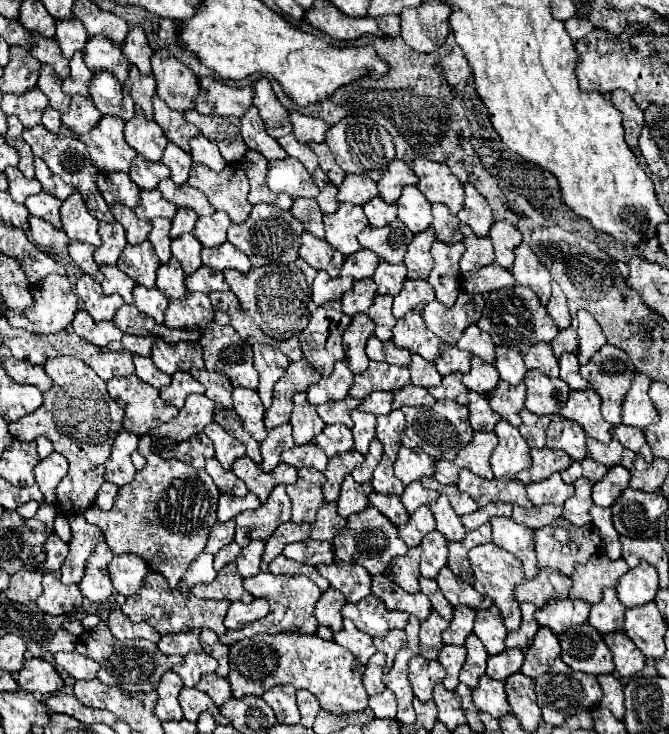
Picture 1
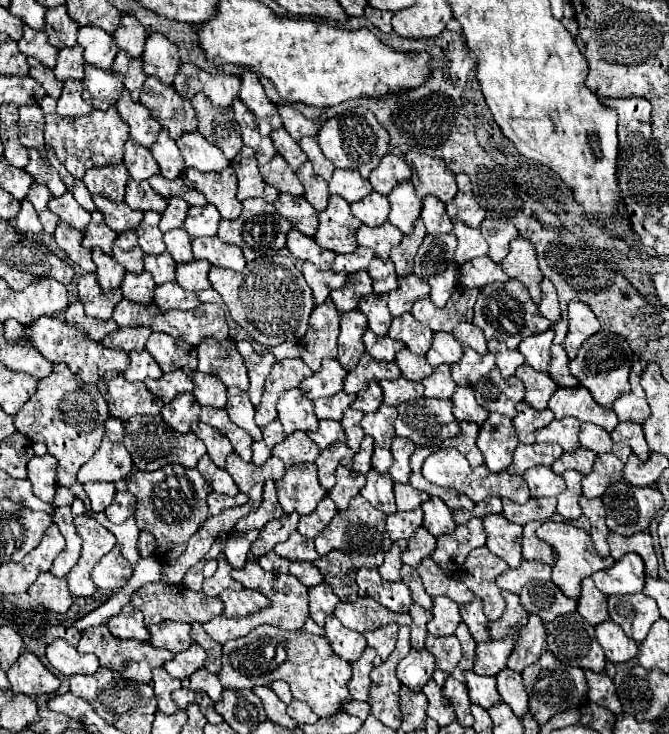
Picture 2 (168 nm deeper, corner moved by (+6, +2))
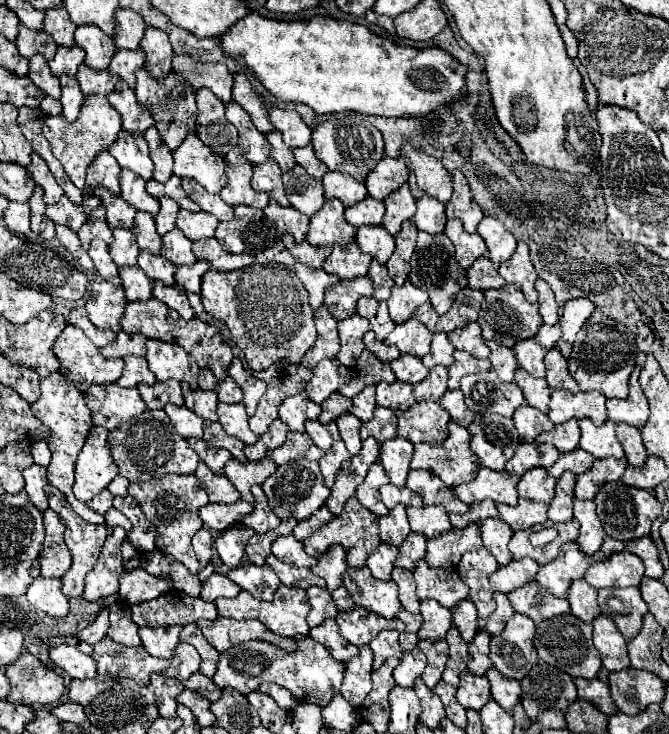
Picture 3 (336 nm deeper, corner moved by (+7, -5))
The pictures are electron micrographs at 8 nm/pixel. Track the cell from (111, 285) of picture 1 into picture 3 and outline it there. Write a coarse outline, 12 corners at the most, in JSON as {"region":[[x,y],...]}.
{"region":[[92,241],[88,249],[102,279],[120,285],[118,267],[104,241]]}

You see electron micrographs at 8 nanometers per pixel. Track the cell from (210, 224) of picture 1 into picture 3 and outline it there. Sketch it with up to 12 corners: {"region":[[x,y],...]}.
{"region":[[184,211],[176,227],[190,239],[214,237],[218,227],[210,213]]}

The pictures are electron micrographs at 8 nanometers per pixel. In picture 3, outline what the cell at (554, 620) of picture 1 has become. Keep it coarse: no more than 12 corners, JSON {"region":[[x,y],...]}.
{"region":[[536,581],[512,589],[516,613],[534,623],[570,611]]}

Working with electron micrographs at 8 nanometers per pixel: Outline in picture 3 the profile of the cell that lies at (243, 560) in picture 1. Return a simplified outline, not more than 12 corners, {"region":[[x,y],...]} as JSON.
{"region":[[242,525],[228,527],[214,539],[220,559],[230,569],[240,565],[254,535]]}

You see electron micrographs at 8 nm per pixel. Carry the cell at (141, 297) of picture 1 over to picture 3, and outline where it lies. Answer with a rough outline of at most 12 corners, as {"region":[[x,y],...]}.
{"region":[[120,267],[128,301],[148,301],[152,281],[140,267]]}

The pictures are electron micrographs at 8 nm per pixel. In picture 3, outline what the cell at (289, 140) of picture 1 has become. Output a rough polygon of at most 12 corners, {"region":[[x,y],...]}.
{"region":[[276,129],[266,133],[270,157],[282,171],[296,165],[292,149],[284,145]]}

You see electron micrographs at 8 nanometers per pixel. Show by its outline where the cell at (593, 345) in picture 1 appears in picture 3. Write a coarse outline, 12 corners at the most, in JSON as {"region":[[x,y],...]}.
{"region":[[578,297],[564,303],[558,347],[564,357],[592,315],[592,301]]}

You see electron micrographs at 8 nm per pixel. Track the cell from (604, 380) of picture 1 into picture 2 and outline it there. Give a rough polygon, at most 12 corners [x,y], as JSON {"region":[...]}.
{"region":[[607,330],[583,342],[571,374],[605,410],[629,390],[633,352]]}

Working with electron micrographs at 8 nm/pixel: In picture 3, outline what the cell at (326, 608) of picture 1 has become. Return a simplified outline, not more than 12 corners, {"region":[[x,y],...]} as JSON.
{"region":[[310,587],[308,625],[316,627],[338,609],[330,593]]}

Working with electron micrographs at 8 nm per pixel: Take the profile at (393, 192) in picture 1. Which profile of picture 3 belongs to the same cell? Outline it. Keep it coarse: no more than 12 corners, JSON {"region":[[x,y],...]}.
{"region":[[382,157],[366,175],[374,199],[386,199],[408,181],[402,159]]}

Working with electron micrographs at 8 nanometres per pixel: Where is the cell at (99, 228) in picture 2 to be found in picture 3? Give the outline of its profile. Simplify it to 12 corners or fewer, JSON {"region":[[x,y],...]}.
{"region":[[98,205],[78,229],[88,249],[92,239],[112,243],[112,229],[106,223],[106,209]]}

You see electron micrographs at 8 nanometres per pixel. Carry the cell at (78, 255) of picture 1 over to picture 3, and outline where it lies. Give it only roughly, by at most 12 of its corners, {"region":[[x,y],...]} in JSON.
{"region":[[56,225],[56,235],[84,269],[92,269],[76,231]]}

